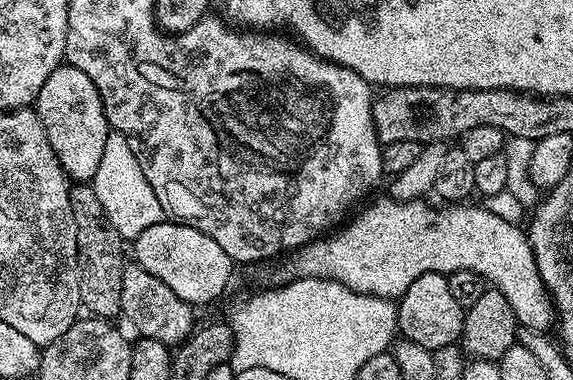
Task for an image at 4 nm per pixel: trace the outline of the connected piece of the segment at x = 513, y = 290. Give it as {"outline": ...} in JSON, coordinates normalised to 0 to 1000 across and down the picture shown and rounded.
{"outline":[[[670,518],[658,534],[646,537],[637,555],[623,553],[585,616],[567,616],[508,663],[489,703],[487,742],[499,747],[513,734],[586,734],[625,771],[691,792],[709,771],[709,761],[716,761],[716,750],[723,750],[729,729],[736,729],[736,718],[756,713],[782,726],[799,708],[820,708],[841,726],[846,747],[873,766],[890,792],[897,834],[909,863],[955,874],[956,858],[962,850],[965,858],[967,850],[963,779],[949,755],[946,729],[939,718],[939,697],[932,687],[932,666],[925,655],[916,600],[890,582],[876,582],[876,571],[855,561],[845,539],[768,539],[775,545],[752,555],[740,534],[743,532],[733,524],[698,532],[682,518]]]}

